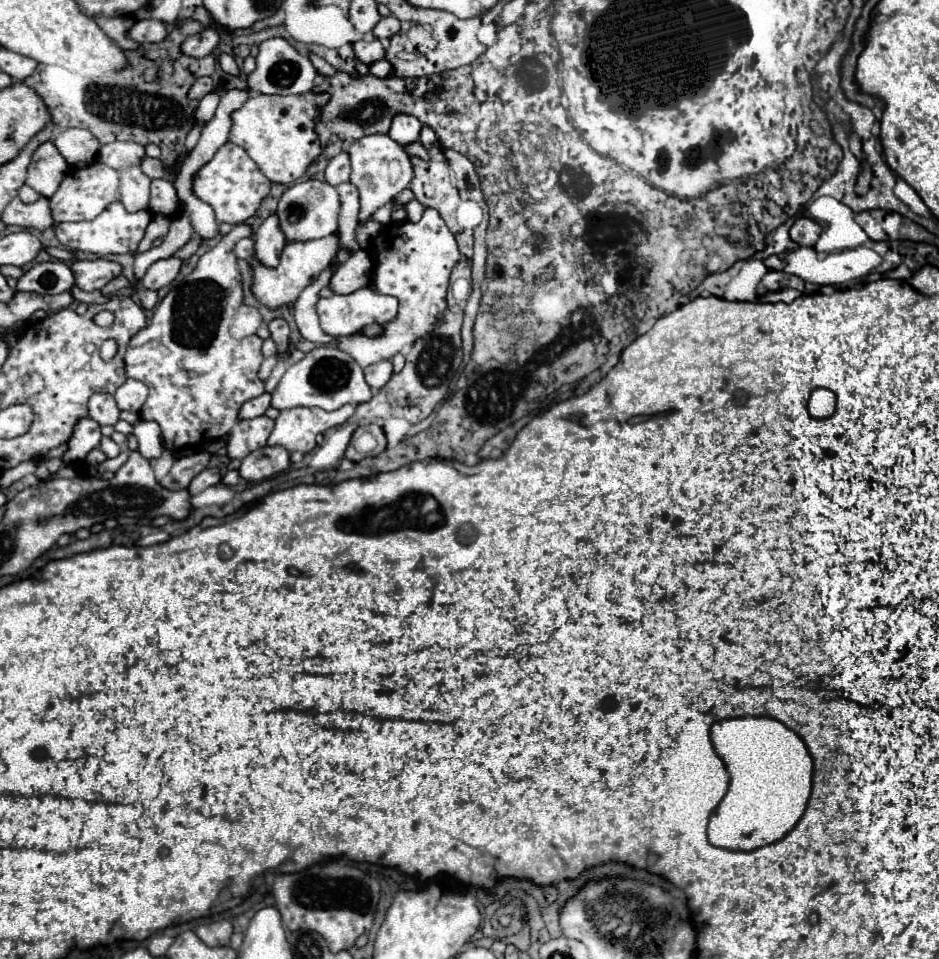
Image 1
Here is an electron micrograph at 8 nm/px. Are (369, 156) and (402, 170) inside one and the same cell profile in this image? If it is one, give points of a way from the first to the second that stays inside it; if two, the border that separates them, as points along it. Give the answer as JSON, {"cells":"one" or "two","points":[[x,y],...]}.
{"cells":"one","points":[[395,153]]}

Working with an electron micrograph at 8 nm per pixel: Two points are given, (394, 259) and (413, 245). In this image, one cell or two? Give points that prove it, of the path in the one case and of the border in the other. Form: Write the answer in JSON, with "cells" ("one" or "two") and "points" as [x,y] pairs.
{"cells":"one","points":[[407,247]]}

